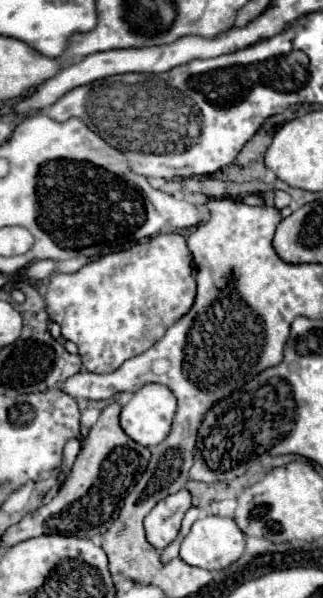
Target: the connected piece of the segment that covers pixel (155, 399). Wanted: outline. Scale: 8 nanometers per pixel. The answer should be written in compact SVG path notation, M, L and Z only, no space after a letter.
M146 384L122 408L120 426L134 442L150 448L166 440L166 436L170 434L174 414L176 414L176 396L170 392L170 388L166 388L164 384Z

